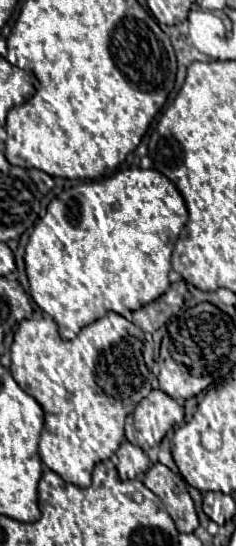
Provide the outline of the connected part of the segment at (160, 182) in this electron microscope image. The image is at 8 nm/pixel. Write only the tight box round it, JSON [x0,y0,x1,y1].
[25,169,187,341]

